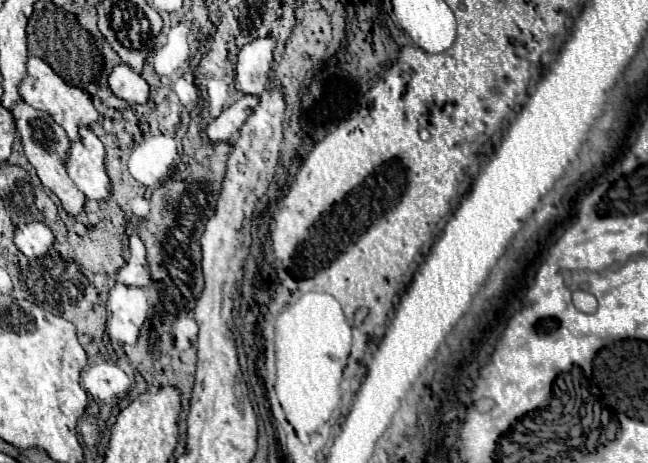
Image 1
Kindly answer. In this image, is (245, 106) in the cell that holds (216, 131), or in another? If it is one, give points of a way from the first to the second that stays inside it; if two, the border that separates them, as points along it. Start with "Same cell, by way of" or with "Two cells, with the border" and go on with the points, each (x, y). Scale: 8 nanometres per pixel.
Same cell, by way of (227, 114)

